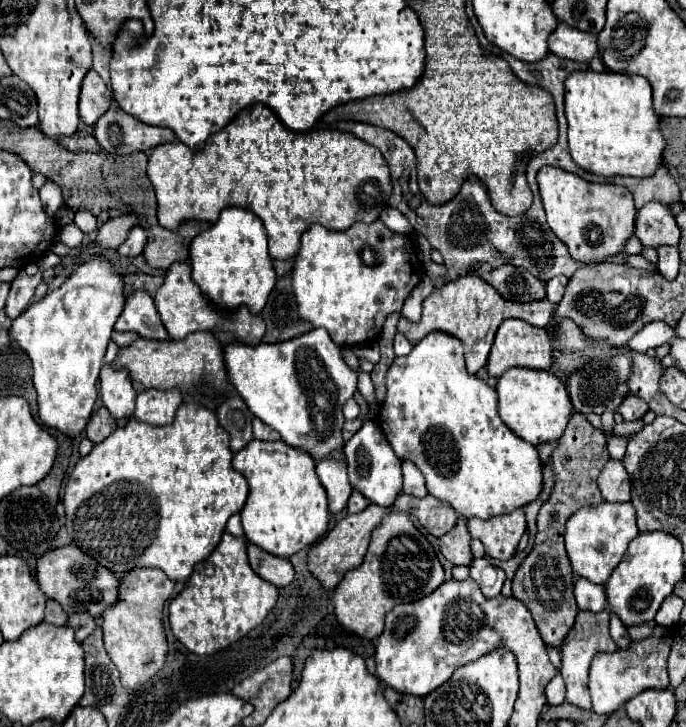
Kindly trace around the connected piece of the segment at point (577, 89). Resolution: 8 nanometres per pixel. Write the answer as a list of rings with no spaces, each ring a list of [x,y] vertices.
[[[574,72],[566,80],[568,142],[574,162],[598,176],[648,178],[662,164],[666,140],[652,108],[652,86],[642,76]]]

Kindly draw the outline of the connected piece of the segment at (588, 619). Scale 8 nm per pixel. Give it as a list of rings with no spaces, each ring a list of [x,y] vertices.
[[[602,610],[598,614],[592,612],[578,612],[576,616],[576,624],[572,628],[572,632],[568,634],[568,640],[564,642],[562,648],[562,678],[566,682],[566,702],[574,704],[582,710],[592,710],[590,704],[590,694],[588,694],[588,668],[590,662],[596,654],[600,652],[616,652],[616,644],[608,634],[608,612]]]

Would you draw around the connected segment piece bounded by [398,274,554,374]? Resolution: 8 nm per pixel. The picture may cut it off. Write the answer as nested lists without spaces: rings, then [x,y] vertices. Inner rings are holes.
[[[464,274],[452,282],[446,282],[442,288],[434,290],[424,300],[422,320],[418,324],[412,324],[406,318],[400,318],[398,330],[408,338],[410,344],[418,344],[430,332],[444,332],[444,334],[456,336],[464,344],[464,358],[466,358],[468,372],[476,374],[480,368],[486,366],[488,352],[490,352],[490,346],[494,342],[494,334],[506,318],[520,318],[532,326],[546,328],[552,314],[554,314],[554,304],[548,300],[528,302],[528,304],[512,304],[510,300],[504,300],[482,278],[478,278],[474,274]]]

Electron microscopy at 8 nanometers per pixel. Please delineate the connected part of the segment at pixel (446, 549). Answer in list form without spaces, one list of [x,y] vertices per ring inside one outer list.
[[[458,520],[456,528],[440,538],[440,552],[442,556],[452,562],[454,566],[470,566],[472,552],[470,552],[470,532],[466,528],[466,520]]]

